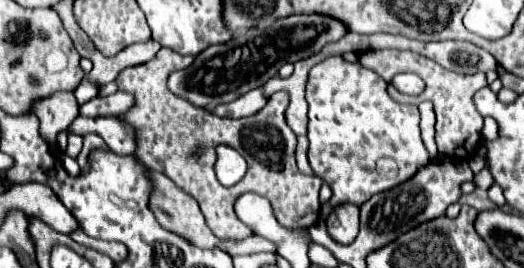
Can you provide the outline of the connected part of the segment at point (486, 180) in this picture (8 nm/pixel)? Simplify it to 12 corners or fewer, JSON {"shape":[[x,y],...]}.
{"shape":[[483,168],[475,174],[475,186],[479,192],[487,192],[493,184],[491,172]]}

